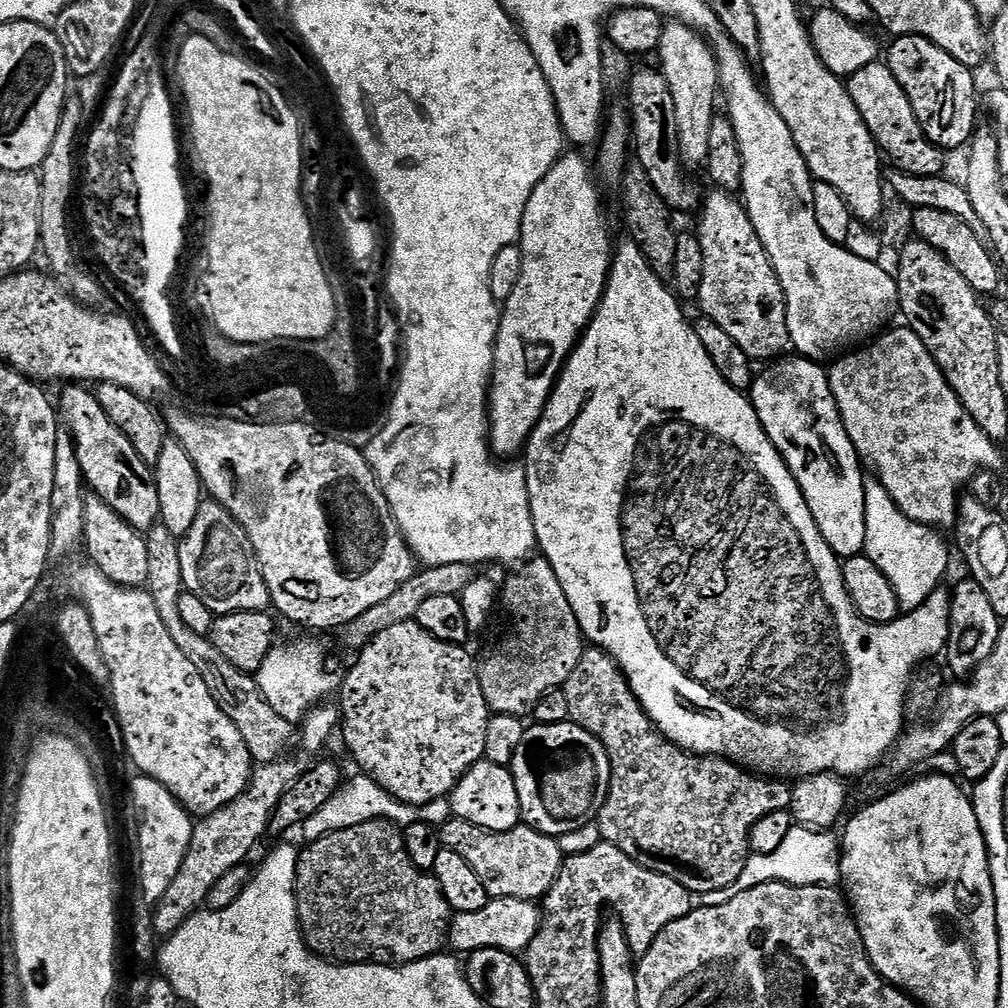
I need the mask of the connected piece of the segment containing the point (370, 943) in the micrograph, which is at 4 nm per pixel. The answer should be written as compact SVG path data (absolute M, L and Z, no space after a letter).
M389 820L363 822L358 826L350 826L349 829L328 833L317 841L309 843L304 849L305 852L301 851L296 861L296 913L300 919L300 933L304 935L304 942L313 956L321 956L324 960L331 960L338 964L399 966L413 964L445 951L448 944L448 927L452 925L454 915L452 907L446 902L446 894L442 894L442 886L438 886L435 875L432 872L418 870L418 866L410 862L410 854L406 854L404 833L399 825L392 824Z

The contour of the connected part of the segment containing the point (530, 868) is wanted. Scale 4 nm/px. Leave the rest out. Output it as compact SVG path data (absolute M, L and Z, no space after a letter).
M448 819L439 827L440 843L445 848L462 854L474 874L482 878L489 897L518 898L519 900L539 901L548 895L565 862L565 855L560 851L560 841L555 836L547 836L538 830L521 826L505 832L491 832L474 826L465 820Z

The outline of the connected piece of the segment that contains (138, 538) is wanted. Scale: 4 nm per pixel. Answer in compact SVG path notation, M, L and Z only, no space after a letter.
M94 494L85 495L83 547L86 552L88 548L87 559L95 568L102 570L110 582L123 588L144 588L147 585L150 569L144 538L145 533L134 530L134 526L110 510L102 498Z

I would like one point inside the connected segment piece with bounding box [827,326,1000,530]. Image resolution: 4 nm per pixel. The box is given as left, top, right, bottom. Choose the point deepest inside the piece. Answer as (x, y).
(905, 421)

